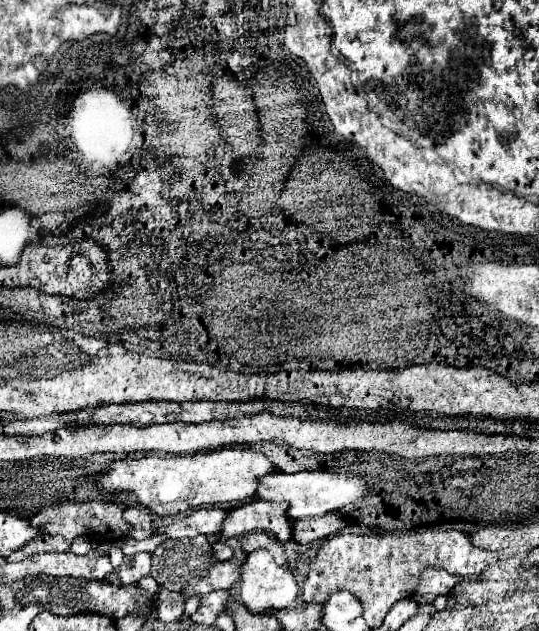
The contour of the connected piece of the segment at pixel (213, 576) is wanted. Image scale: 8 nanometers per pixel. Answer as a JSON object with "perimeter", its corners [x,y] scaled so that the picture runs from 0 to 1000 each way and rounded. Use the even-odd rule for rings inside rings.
{"perimeter":[[[427,887],[427,891],[404,891],[397,900],[390,900],[386,913],[378,913],[375,919],[367,919],[364,926],[353,926],[345,932],[338,932],[338,948],[360,948],[360,945],[382,945],[397,935],[427,935],[434,929],[434,922],[442,919],[445,910],[445,894]]]}

